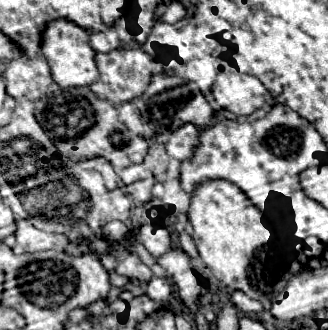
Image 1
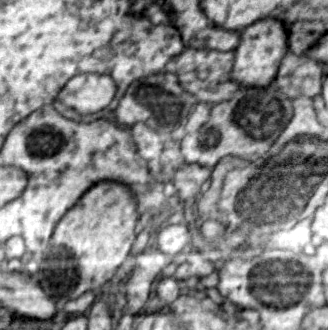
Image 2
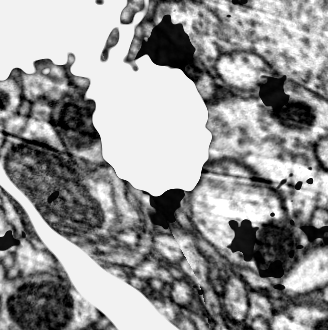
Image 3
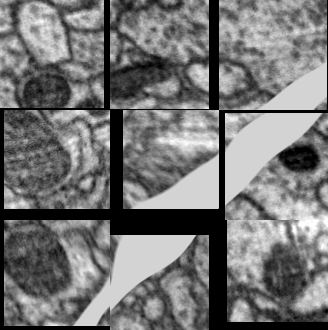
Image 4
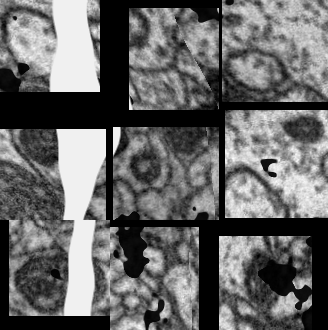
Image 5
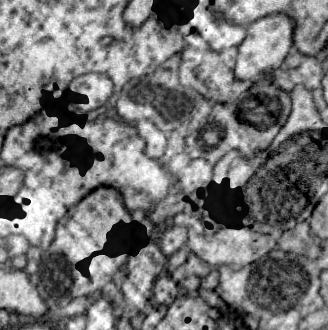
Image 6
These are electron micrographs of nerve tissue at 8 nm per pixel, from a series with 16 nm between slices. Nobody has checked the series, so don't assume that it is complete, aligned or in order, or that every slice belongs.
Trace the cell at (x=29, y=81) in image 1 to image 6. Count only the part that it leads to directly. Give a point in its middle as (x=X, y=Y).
(x=298, y=69)

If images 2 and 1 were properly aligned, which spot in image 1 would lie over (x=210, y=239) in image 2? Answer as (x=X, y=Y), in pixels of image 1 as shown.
(x=117, y=239)

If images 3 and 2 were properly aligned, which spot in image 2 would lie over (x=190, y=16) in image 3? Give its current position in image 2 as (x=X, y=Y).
(x=141, y=38)

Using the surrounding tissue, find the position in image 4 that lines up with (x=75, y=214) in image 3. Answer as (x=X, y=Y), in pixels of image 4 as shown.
(x=47, y=168)

